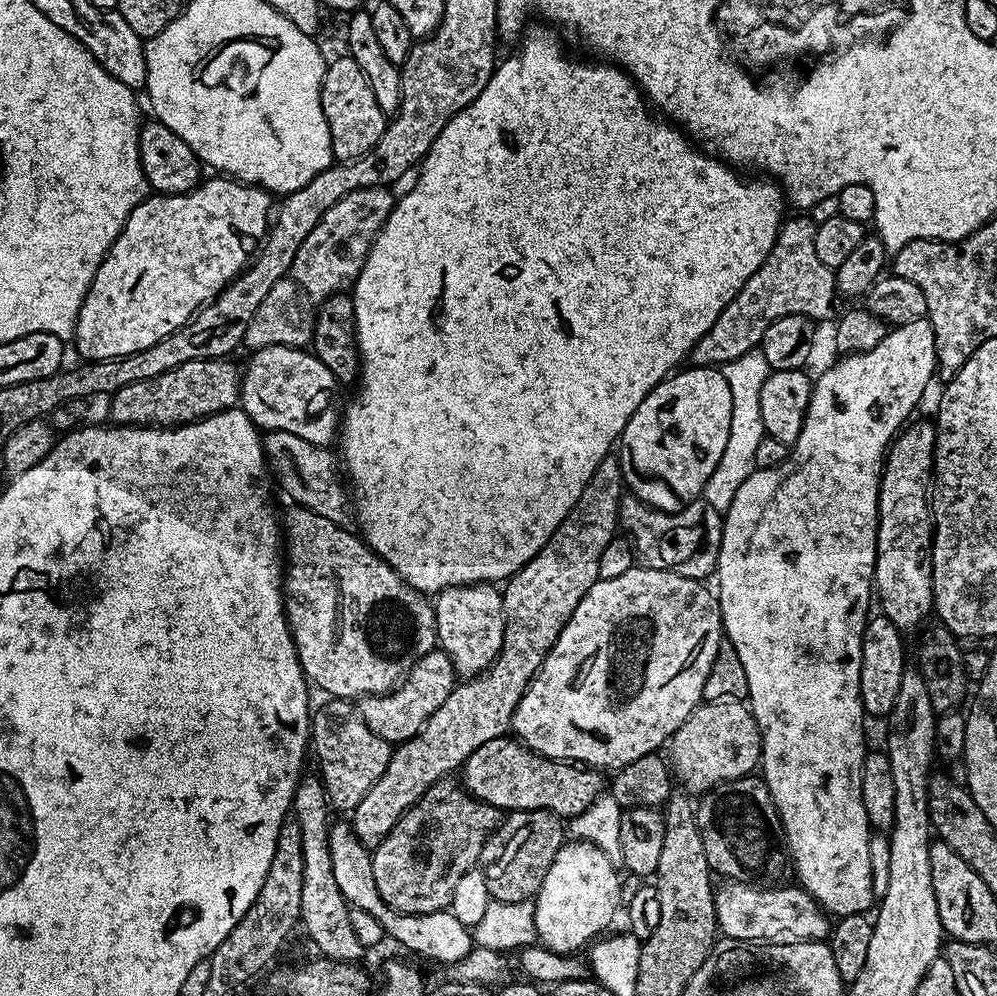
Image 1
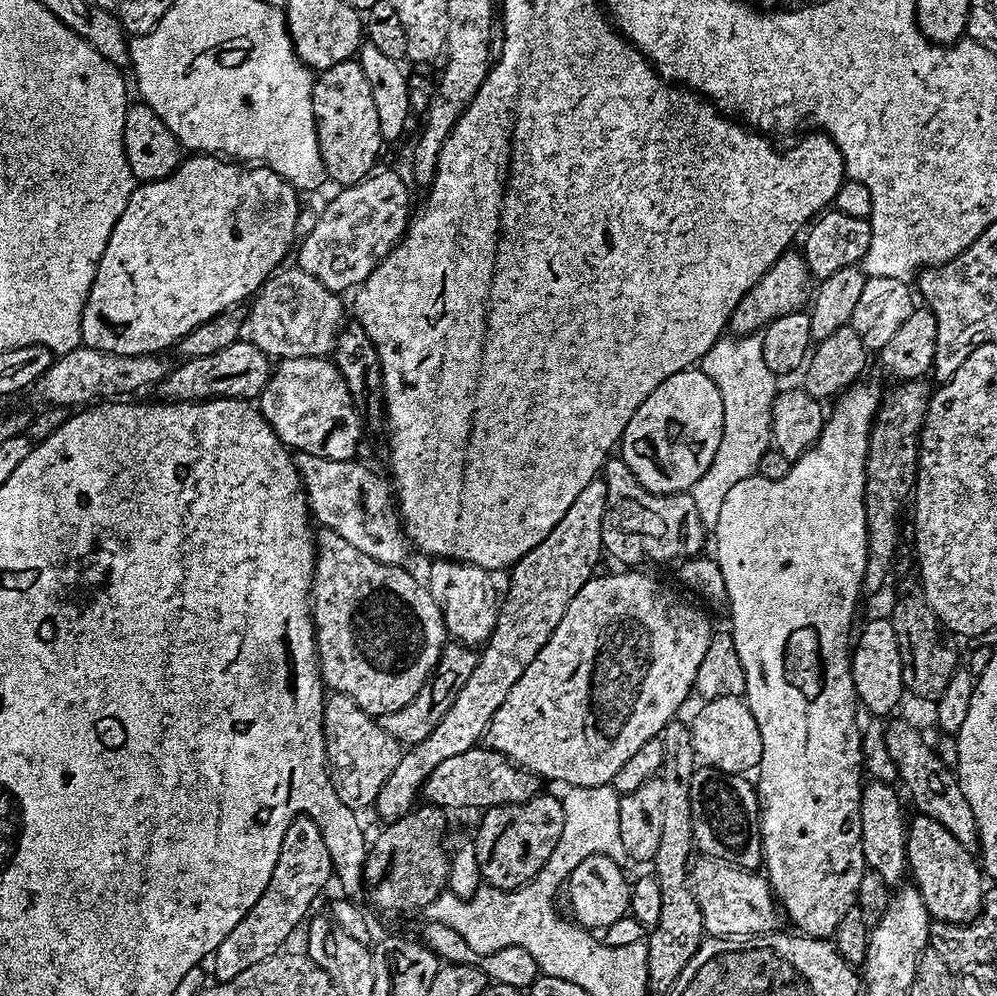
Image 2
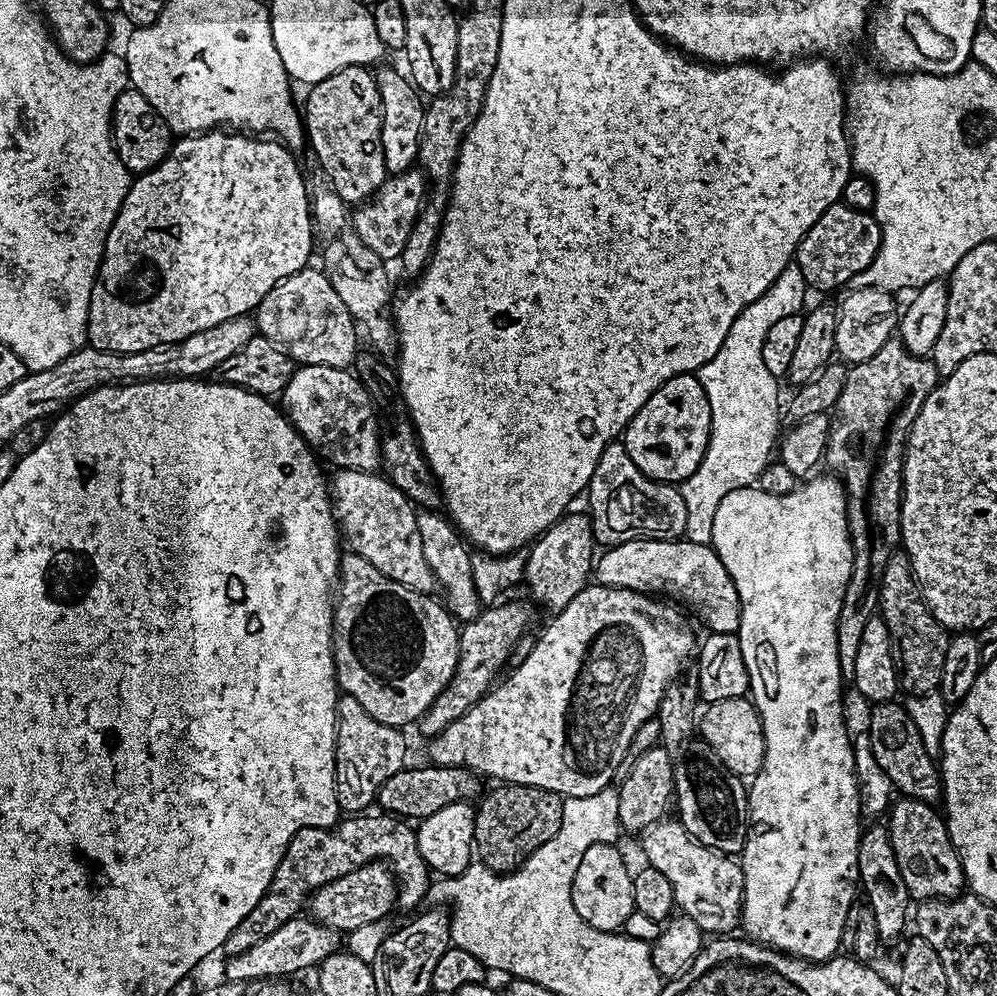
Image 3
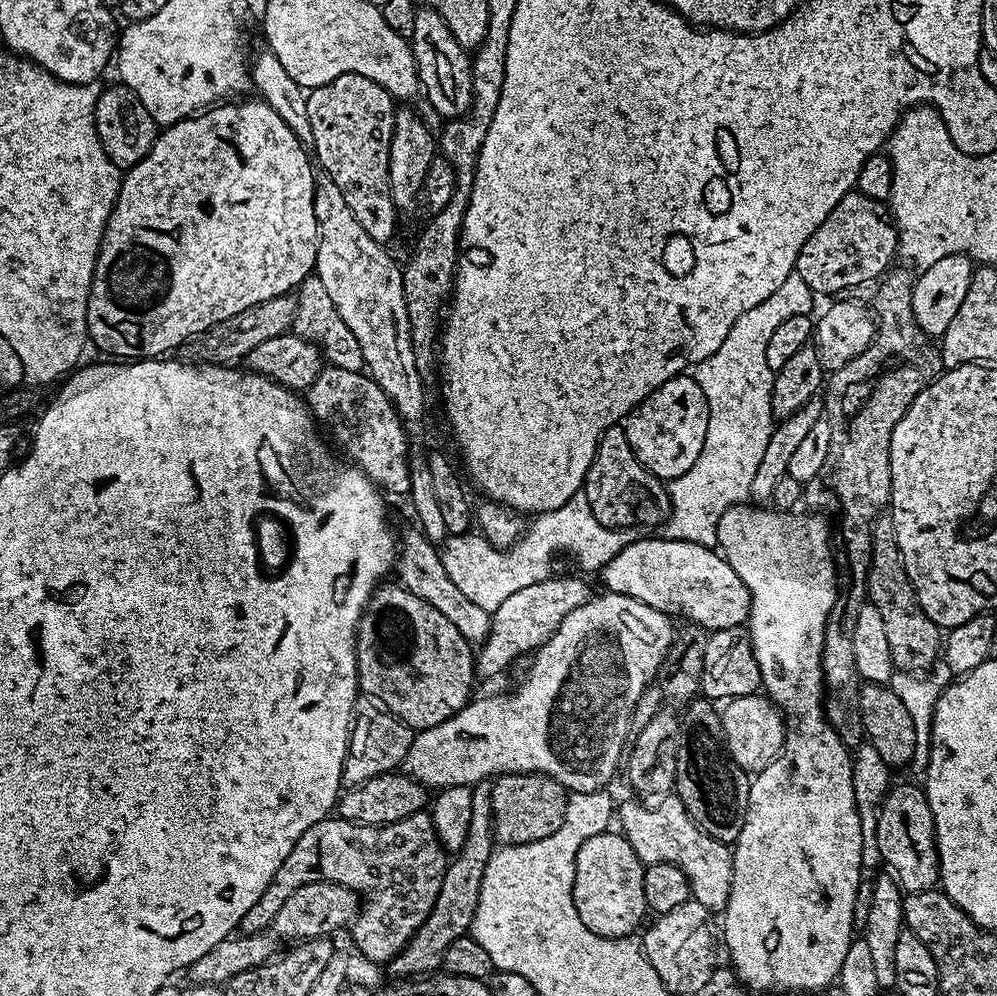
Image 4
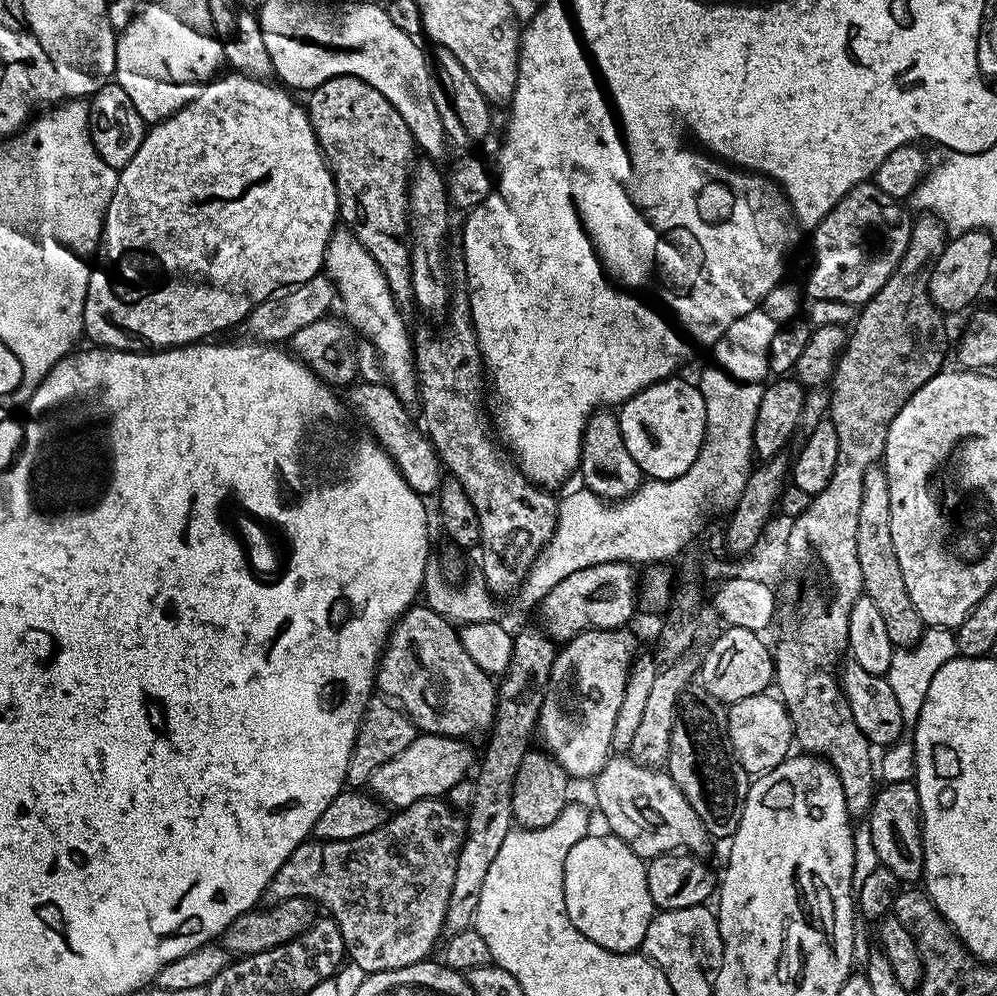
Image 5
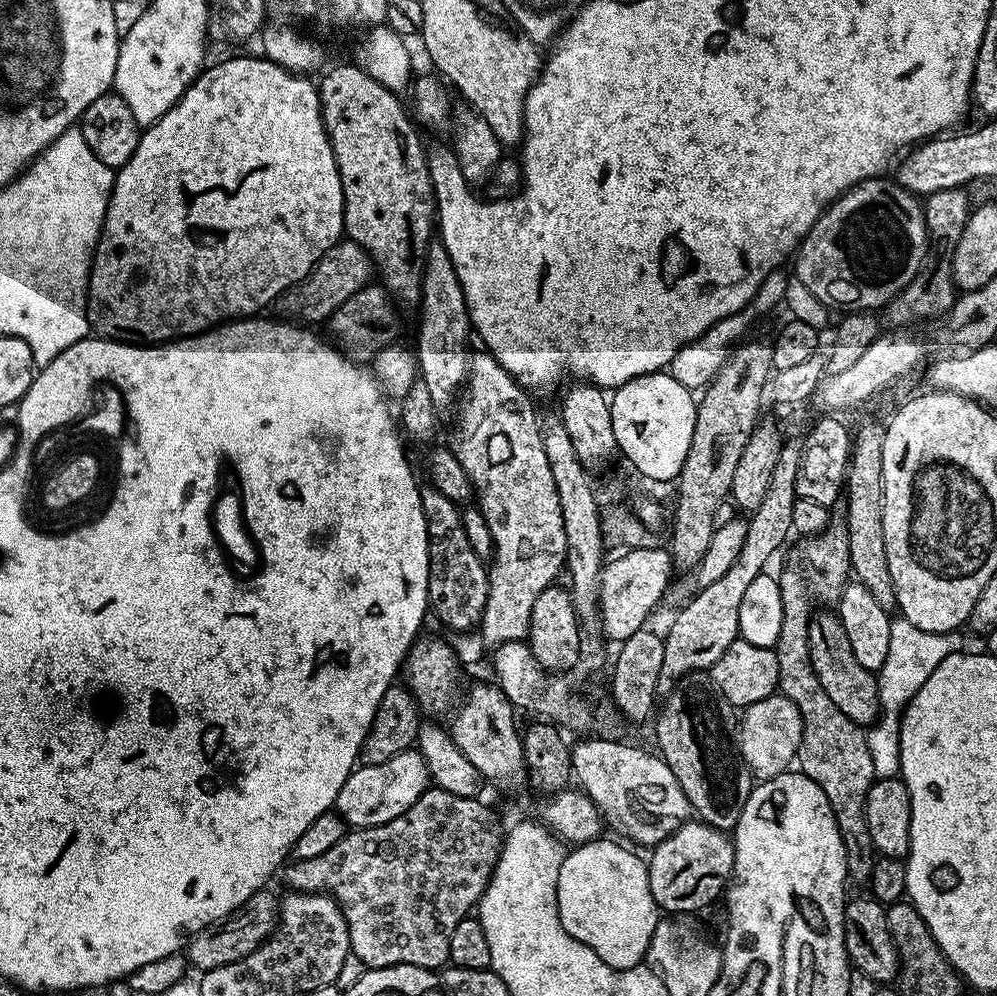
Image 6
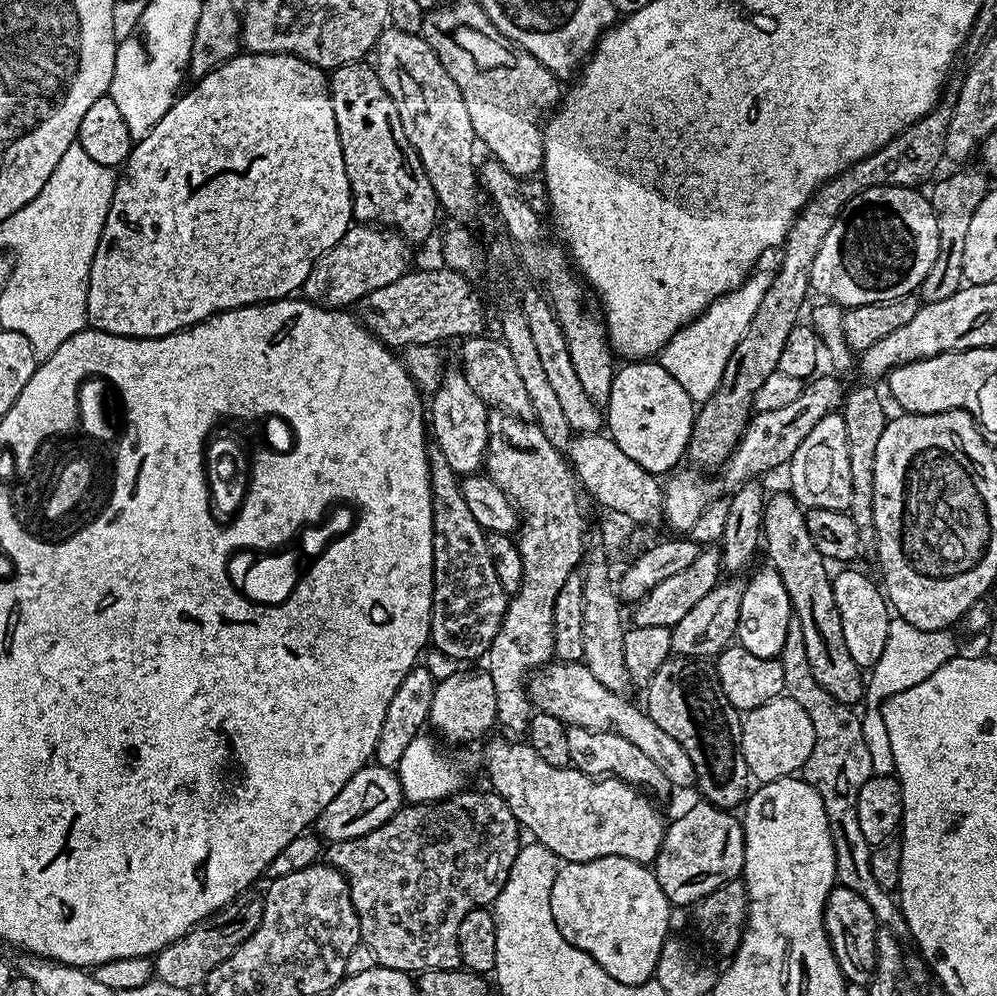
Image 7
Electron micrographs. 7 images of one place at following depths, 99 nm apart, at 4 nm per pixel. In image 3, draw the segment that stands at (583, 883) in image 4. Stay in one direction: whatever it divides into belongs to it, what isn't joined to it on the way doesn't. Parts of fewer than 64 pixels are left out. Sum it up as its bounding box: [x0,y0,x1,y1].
[572,844,634,932]

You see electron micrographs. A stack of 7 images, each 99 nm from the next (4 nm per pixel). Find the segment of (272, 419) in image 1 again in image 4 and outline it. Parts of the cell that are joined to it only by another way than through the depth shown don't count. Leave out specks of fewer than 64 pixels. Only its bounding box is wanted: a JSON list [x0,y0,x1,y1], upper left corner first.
[306,367,409,498]

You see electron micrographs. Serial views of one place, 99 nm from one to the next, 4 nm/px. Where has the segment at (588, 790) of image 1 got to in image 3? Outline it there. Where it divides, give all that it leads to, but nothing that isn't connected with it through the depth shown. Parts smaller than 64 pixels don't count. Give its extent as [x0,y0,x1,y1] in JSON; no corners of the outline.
[378,762,481,822]

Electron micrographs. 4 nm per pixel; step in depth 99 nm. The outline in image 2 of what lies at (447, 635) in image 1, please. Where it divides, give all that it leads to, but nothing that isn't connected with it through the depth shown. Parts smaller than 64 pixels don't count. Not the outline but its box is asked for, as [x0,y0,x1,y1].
[426,559,499,647]

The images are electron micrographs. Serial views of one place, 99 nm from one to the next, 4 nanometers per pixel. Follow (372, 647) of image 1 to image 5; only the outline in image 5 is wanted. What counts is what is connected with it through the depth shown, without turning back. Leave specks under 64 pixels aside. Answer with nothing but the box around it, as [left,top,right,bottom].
[376,606,498,738]

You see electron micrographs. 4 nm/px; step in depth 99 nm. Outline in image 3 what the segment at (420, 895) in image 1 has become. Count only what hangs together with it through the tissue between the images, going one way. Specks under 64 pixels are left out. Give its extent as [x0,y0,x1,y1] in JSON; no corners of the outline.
[306,862,398,934]

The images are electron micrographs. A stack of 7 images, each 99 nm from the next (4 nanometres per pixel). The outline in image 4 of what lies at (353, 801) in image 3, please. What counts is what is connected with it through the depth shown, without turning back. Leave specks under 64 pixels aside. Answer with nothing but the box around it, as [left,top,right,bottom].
[342,695,413,788]

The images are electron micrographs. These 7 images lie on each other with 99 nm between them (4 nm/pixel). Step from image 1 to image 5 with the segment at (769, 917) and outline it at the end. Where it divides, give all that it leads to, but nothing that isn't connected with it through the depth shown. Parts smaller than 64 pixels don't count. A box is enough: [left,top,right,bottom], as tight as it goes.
[596,754,710,858]

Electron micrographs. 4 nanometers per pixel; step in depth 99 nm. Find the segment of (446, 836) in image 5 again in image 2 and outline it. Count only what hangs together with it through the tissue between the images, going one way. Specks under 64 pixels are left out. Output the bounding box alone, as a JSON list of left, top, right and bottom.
[210,816,333,980]

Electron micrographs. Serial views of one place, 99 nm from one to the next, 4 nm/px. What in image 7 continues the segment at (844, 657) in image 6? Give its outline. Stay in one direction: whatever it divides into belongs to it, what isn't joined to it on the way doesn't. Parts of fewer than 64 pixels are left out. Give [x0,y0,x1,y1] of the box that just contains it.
[762,491,865,706]

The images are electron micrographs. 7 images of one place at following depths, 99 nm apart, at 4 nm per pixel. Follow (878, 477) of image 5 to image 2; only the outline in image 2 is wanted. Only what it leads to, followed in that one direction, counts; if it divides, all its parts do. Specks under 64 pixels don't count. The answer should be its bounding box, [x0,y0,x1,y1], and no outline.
[890,595,958,702]

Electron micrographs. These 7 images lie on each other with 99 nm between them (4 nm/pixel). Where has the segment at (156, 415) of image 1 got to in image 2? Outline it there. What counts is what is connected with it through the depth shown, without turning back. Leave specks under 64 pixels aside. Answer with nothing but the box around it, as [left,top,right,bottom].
[155,339,273,401]

